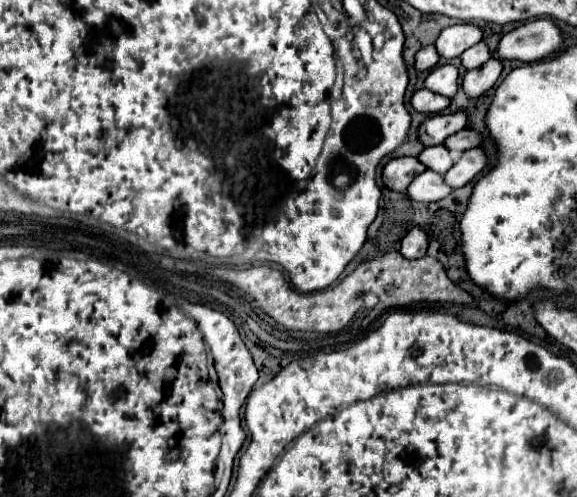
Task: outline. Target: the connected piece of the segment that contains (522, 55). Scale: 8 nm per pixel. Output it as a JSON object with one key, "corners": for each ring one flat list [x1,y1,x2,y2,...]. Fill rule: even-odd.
{"corners":[[534,19,506,33,498,43,498,55,500,59,532,63,546,59,548,55,560,51,560,47,560,29,550,19]]}

